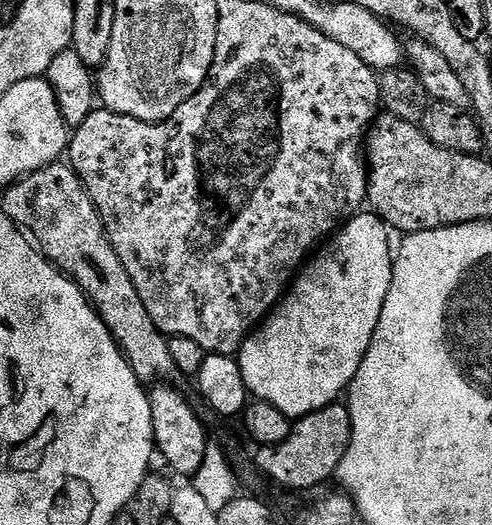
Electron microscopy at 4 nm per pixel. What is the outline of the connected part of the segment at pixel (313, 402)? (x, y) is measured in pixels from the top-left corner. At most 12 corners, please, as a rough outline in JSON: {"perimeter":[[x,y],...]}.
{"perimeter":[[358,214],[241,344],[250,397],[338,403],[371,346],[395,252]]}

